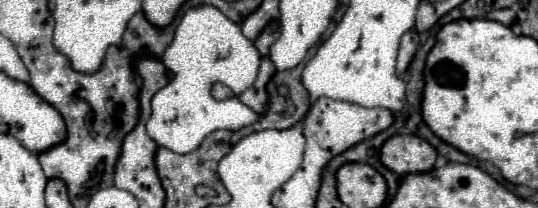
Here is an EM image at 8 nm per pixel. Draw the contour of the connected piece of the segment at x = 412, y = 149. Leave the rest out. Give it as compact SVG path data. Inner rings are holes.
M393 135L381 147L381 163L399 173L431 171L437 151L417 135Z

